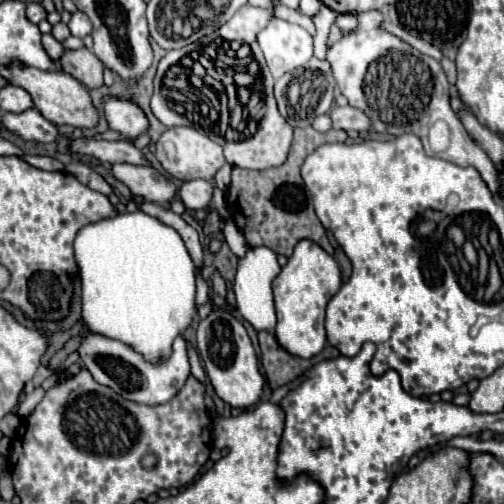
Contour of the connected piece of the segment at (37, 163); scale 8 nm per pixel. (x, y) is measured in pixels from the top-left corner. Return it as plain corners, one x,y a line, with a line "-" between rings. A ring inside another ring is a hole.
25,155
21,158
29,165
45,171
64,171
64,165
54,157
46,155

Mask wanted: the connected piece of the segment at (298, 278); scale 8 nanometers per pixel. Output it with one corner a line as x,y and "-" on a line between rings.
300,241
294,247
292,257
286,267
282,267
280,275
274,279
274,303
276,303
276,337
278,343
292,355
310,359
318,355
326,345
326,329
324,329
324,311
328,301
338,293
342,285
340,269
336,259
326,253
314,241

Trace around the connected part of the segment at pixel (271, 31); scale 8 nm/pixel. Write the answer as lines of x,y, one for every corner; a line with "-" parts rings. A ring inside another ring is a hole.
272,17
258,33
258,43
274,79
312,59
312,35
304,27
284,19

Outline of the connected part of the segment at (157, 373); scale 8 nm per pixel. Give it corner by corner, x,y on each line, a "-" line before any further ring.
88,333
82,337
78,355
80,355
82,363
86,365
86,369
92,373
92,377
100,385
106,385
120,397
142,403
142,405
162,405
162,403
170,401
182,389
182,385
186,383
186,377
190,377
186,343
182,337
178,337
174,341
170,359
166,359
160,365
152,365
152,363
144,361
142,355
136,353
134,349
130,349
128,345
102,337
102,335
96,335
96,333

